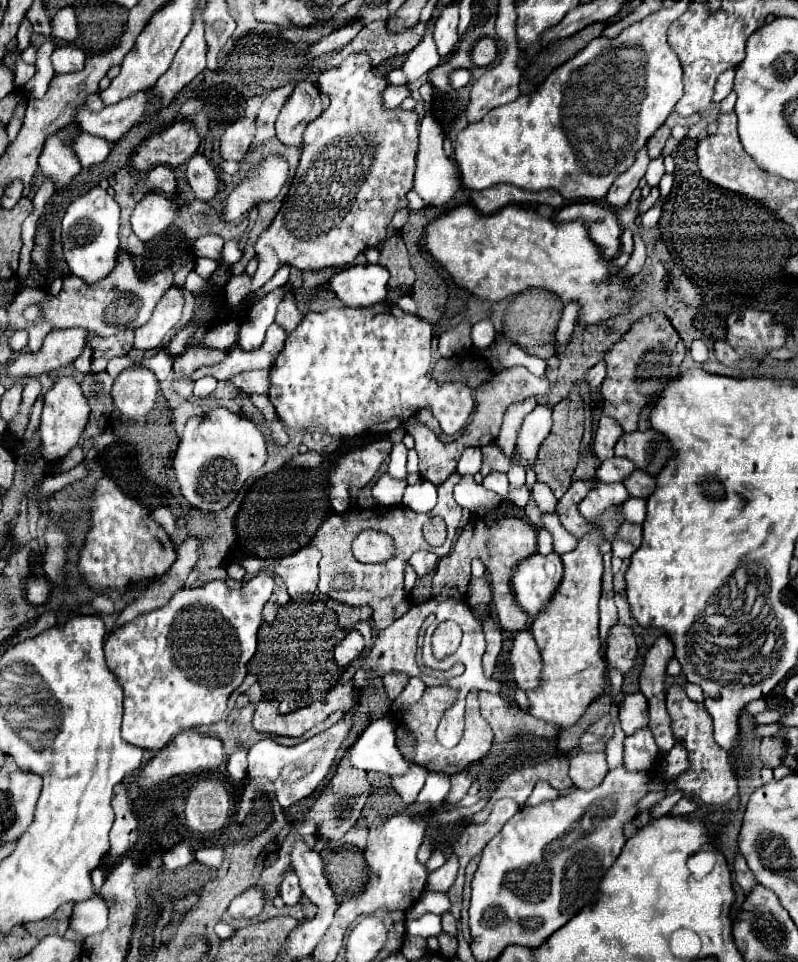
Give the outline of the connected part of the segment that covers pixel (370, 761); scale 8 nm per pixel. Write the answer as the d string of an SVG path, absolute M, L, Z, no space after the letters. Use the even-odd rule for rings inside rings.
M389 717L373 721L349 751L349 763L353 769L377 771L385 775L401 775L411 763L399 755L395 745L395 723Z

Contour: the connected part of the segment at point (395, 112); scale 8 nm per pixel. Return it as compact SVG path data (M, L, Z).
M351 53L339 67L321 73L321 77L319 77L319 91L327 93L329 99L333 101L333 105L331 105L331 109L327 107L321 113L319 119L315 119L315 121L311 121L311 125L307 125L307 129L303 133L303 149L301 149L299 167L297 167L297 173L293 177L293 183L289 187L289 193L287 193L287 197L283 201L281 213L277 213L275 221L271 223L271 227L261 235L261 239L255 245L255 251L257 251L257 257L259 257L259 269L257 269L255 275L257 275L259 287L263 283L267 283L275 275L275 271L281 269L283 265L295 267L299 271L313 271L313 269L323 269L323 267L331 267L331 265L351 265L353 259L357 257L357 253L361 253L361 251L365 251L369 247L379 247L381 241L385 241L387 227L389 227L395 211L407 207L407 193L413 187L415 155L417 155L417 145L419 145L419 129L417 129L419 115L415 111L403 111L401 107L399 109L383 109L381 101L383 101L383 89L387 89L387 85L389 85L389 81L385 77L379 77L379 75L373 73L373 63L367 57L367 53Z

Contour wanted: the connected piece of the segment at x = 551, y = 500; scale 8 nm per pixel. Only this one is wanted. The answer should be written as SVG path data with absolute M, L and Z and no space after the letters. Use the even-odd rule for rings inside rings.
M535 483L535 487L531 489L531 497L535 499L537 507L541 509L541 513L555 513L557 507L557 499L551 493L551 489L543 483Z

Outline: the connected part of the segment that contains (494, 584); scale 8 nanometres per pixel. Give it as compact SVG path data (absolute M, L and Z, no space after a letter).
M471 517L467 525L463 527L463 533L459 535L453 551L440 559L433 574L431 597L439 603L443 599L455 599L455 601L465 601L465 593L471 581L471 561L477 557L485 563L489 575L491 575L491 591L493 591L493 603L497 607L497 615L501 621L501 627L507 627L507 631L515 633L527 627L527 613L519 609L513 589L511 589L511 577L515 571L517 561L527 559L535 553L537 547L537 533L533 525L529 525L523 519L517 517L501 517L493 525L487 527L485 519L481 517Z

